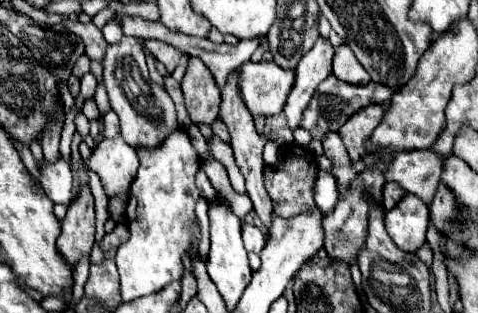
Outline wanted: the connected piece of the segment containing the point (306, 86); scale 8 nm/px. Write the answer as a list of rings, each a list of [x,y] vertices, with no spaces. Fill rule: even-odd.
[[[317,39],[315,47],[301,57],[301,61],[295,69],[295,85],[289,93],[285,109],[283,109],[287,127],[291,131],[295,131],[301,125],[303,111],[307,109],[317,85],[331,73],[333,55],[335,55],[335,51],[331,51],[331,47],[327,47],[327,43]]]

